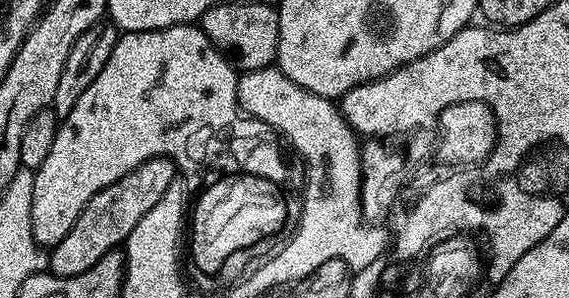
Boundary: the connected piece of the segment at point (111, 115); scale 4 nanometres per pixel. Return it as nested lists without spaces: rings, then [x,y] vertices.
[[[178,23],[175,27],[165,27],[159,31],[127,31],[119,34],[116,45],[112,49],[112,57],[108,57],[108,61],[104,61],[104,69],[100,69],[96,81],[92,81],[92,85],[88,85],[88,89],[84,89],[80,101],[76,101],[76,105],[72,105],[72,113],[61,116],[56,141],[52,141],[52,153],[48,153],[44,165],[40,165],[34,172],[32,237],[38,242],[39,247],[53,249],[60,241],[64,241],[68,229],[72,229],[76,217],[80,217],[80,213],[86,208],[88,201],[92,201],[92,197],[96,197],[96,193],[100,193],[100,189],[108,189],[108,185],[120,181],[120,177],[124,177],[128,173],[132,173],[132,169],[144,165],[144,161],[161,155],[165,159],[186,159],[186,143],[190,143],[190,139],[194,139],[194,135],[210,135],[210,131],[218,131],[218,127],[222,127],[222,123],[226,123],[226,119],[230,119],[230,115],[234,115],[234,108],[238,106],[238,76],[239,72],[234,64],[222,54],[220,49],[216,49],[216,45],[212,45],[210,38],[202,32],[201,26],[194,23]]]

